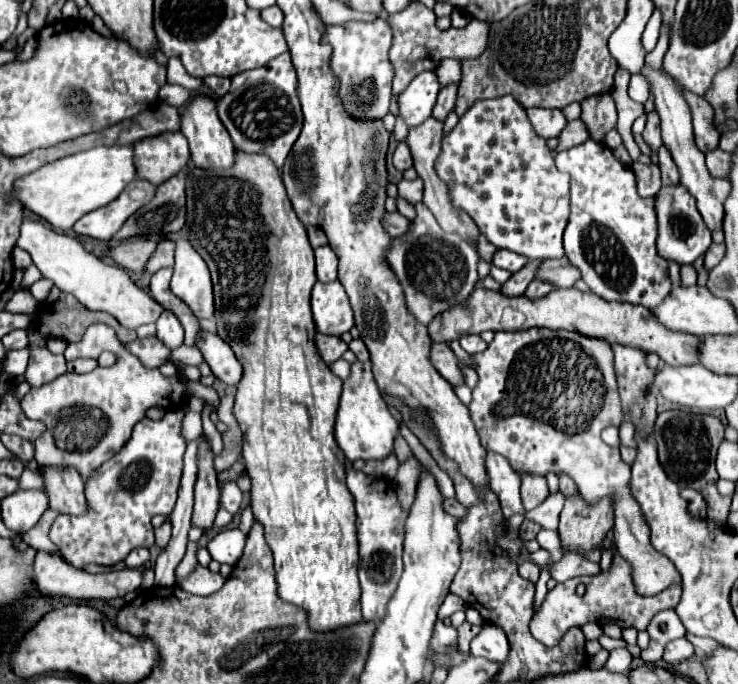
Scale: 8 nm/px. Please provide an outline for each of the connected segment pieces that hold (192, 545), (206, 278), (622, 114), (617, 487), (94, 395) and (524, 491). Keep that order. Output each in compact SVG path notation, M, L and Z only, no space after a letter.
M188 542L185 556L183 556L183 562L177 566L177 572L175 572L175 582L177 582L179 578L189 576L189 572L199 564L199 562L197 562L197 550L198 545L196 542Z
M183 238L177 240L171 290L193 310L197 318L213 318L215 304L209 268L189 240Z
M619 68L617 74L615 74L615 86L613 86L613 90L611 90L611 96L615 98L617 112L619 112L617 130L619 130L619 134L623 136L623 144L625 144L629 156L633 158L633 162L637 162L641 150L639 150L639 146L635 144L635 140L633 140L633 136L631 136L631 126L633 126L633 122L635 122L639 116L645 114L645 108L643 108L643 104L637 104L637 102L633 102L633 100L629 98L629 94L627 94L629 78L631 78L629 72L623 70L623 68Z
M529 328L529 330L521 330L521 332L495 332L495 338L493 342L487 346L485 352L477 354L475 356L475 362L477 362L477 374L479 374L479 382L473 390L473 402L469 404L469 410L471 410L471 418L475 422L475 428L477 428L477 434L481 438L481 444L483 448L487 450L493 450L497 454L503 454L511 466L517 470L517 472L535 472L535 474L547 474L547 472L565 472L569 474L581 496L587 500L587 502L597 502L599 498L603 496L613 496L615 500L615 546L617 546L617 552L631 564L631 574L633 574L633 584L635 584L635 590L637 594L641 596L653 596L673 584L681 584L681 574L677 572L677 568L669 562L669 558L661 556L651 544L649 544L649 528L645 524L645 518L637 506L637 502L629 496L629 478L631 478L631 466L625 464L619 456L619 450L617 448L611 448L607 446L603 440L601 440L601 432L607 428L607 426L617 426L617 424L623 424L623 418L625 418L625 412L621 408L621 398L619 398L619 390L617 390L617 378L615 378L615 370L613 370L613 350L607 342L603 340L597 340L597 338L587 338L587 336L581 336L577 332L569 332L569 330L545 330L545 328Z
M113 336L113 352L119 356L111 368L95 368L87 374L57 376L41 388L31 388L21 400L27 418L41 420L45 432L35 440L39 466L75 466L87 480L91 470L113 458L131 438L133 426L145 418L151 406L181 406L187 400L187 382L179 376L165 378L159 370L145 368L123 342Z
M523 476L521 478L521 498L525 510L533 510L549 496L547 480L543 476Z

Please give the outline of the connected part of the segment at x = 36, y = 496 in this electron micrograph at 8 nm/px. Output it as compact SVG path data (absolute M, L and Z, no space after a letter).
M17 490L1 500L1 514L7 528L25 534L47 510L47 494L43 490Z

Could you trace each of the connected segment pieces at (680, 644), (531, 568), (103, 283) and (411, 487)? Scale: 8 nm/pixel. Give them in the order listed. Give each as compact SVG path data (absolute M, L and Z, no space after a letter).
M683 636L683 638L677 638L677 640L671 640L665 644L665 654L663 654L663 660L665 662L671 662L671 664L677 664L677 662L683 662L685 658L689 658L693 654L693 644Z
M525 560L525 562L519 564L519 574L521 574L523 578L527 578L527 580L537 582L537 578L539 578L539 566L533 564L531 560Z
M23 220L17 246L25 248L31 254L33 264L41 270L43 278L53 280L59 290L73 294L85 308L101 310L115 316L119 324L129 330L137 330L143 324L155 322L165 310L161 304L157 304L157 300L151 298L151 294L141 290L131 280L129 272L125 272L121 266L105 264L93 252L87 252L75 238L67 234L57 234L55 230L43 226L41 222Z
M409 458L397 472L397 496L401 502L401 508L407 510L415 500L417 490L417 478L419 478L419 462L417 458Z

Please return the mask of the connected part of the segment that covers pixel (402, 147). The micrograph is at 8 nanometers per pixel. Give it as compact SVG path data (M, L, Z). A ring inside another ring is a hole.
M399 142L397 150L395 150L395 154L393 154L393 166L395 166L399 172L403 172L403 170L407 170L407 168L413 166L411 152L409 152L409 146L407 146L405 142Z

